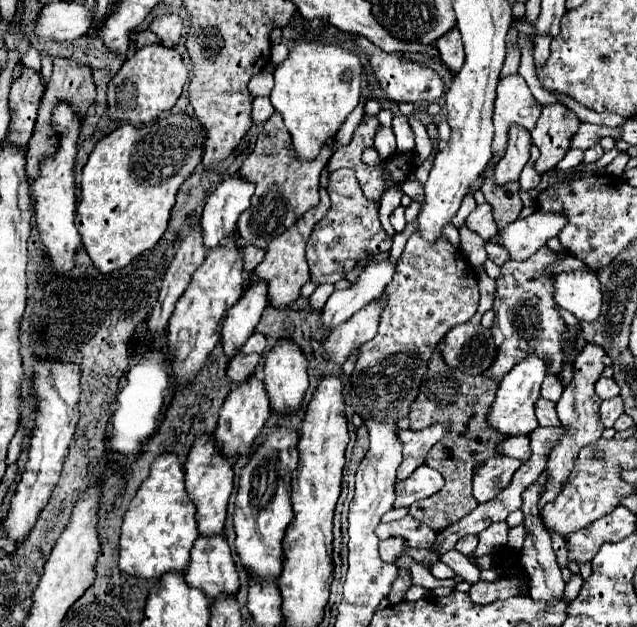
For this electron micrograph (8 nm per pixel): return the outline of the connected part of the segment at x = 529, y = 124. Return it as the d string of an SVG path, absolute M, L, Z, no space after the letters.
M511 74L511 76L505 76L499 80L499 86L497 86L497 102L495 102L495 114L493 114L493 124L495 124L495 136L493 136L493 156L489 160L489 164L485 166L483 174L469 186L469 194L475 194L481 186L483 186L483 178L485 178L485 172L489 170L491 164L497 164L503 156L505 156L505 150L507 150L507 136L509 136L509 128L513 124L525 128L527 132L531 132L535 128L535 122L541 114L543 106L533 98L529 86L525 84L525 80L519 76L519 74Z

